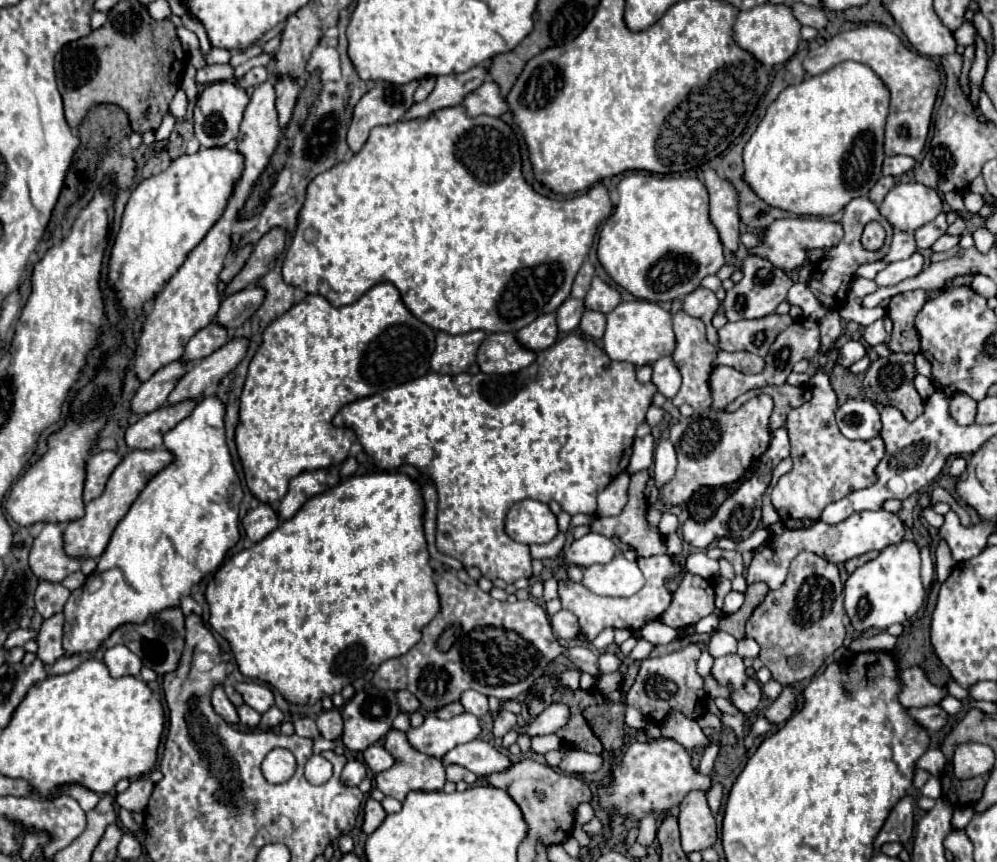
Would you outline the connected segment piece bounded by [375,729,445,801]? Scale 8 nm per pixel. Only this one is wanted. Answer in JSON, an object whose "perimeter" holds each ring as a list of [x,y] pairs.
{"perimeter":[[[391,729],[385,737],[383,747],[393,747],[391,755],[395,759],[393,767],[375,775],[375,787],[397,801],[403,801],[409,791],[441,791],[445,785],[445,765],[441,759],[429,757],[417,749],[413,749],[407,741],[407,733],[399,729]]]}

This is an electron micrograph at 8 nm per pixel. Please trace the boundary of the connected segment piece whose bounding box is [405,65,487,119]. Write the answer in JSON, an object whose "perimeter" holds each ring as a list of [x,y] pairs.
{"perimeter":[[[479,65],[473,67],[471,71],[463,73],[463,75],[447,75],[447,77],[437,77],[437,85],[433,89],[433,93],[421,101],[415,103],[409,111],[407,111],[407,119],[417,119],[417,117],[427,117],[437,109],[443,107],[455,107],[461,105],[463,99],[475,91],[477,87],[483,85],[483,81],[487,79],[487,65]]]}

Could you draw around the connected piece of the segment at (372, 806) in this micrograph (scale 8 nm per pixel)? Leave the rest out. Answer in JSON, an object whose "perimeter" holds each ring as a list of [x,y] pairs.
{"perimeter":[[[367,799],[367,803],[365,803],[363,831],[365,831],[367,835],[371,835],[371,833],[385,821],[385,817],[387,817],[387,813],[385,813],[385,809],[381,807],[381,803],[375,801],[375,799]]]}

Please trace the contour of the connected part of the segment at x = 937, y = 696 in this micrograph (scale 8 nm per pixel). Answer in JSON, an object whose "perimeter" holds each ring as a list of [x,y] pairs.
{"perimeter":[[[909,667],[901,671],[901,681],[903,681],[903,691],[899,695],[899,701],[903,707],[929,707],[929,705],[939,705],[947,695],[947,687],[945,687],[945,695],[943,689],[933,685],[927,679],[927,673],[923,667]]]}

